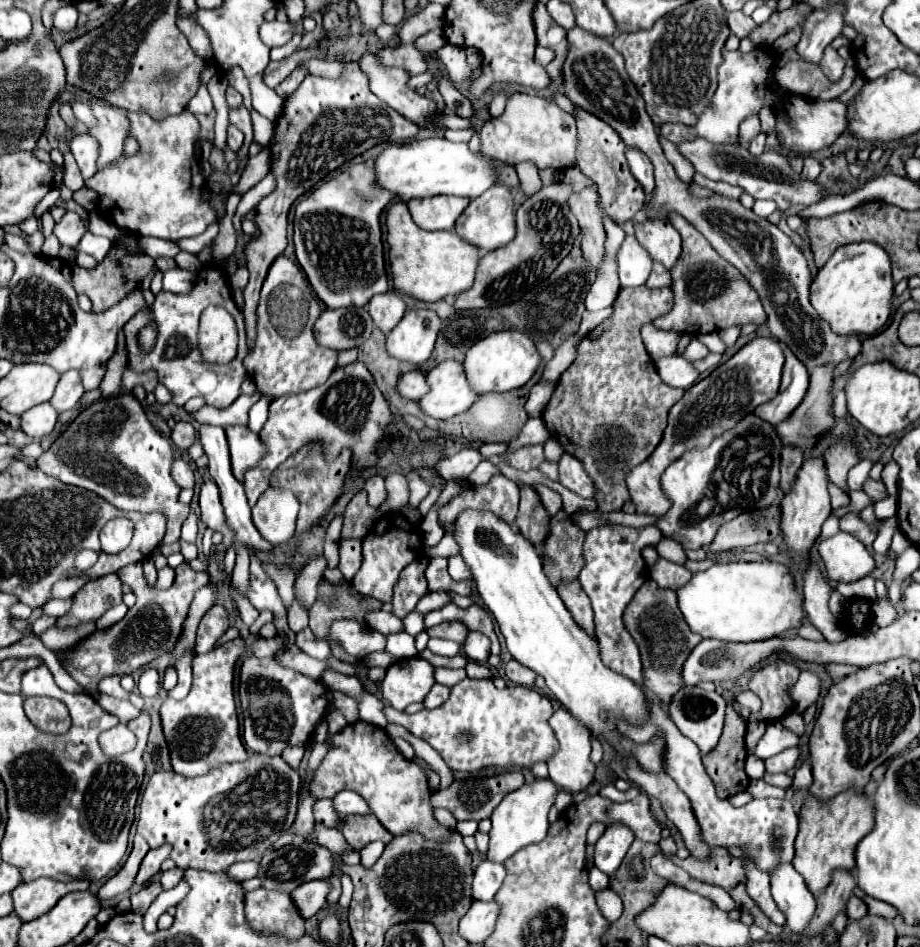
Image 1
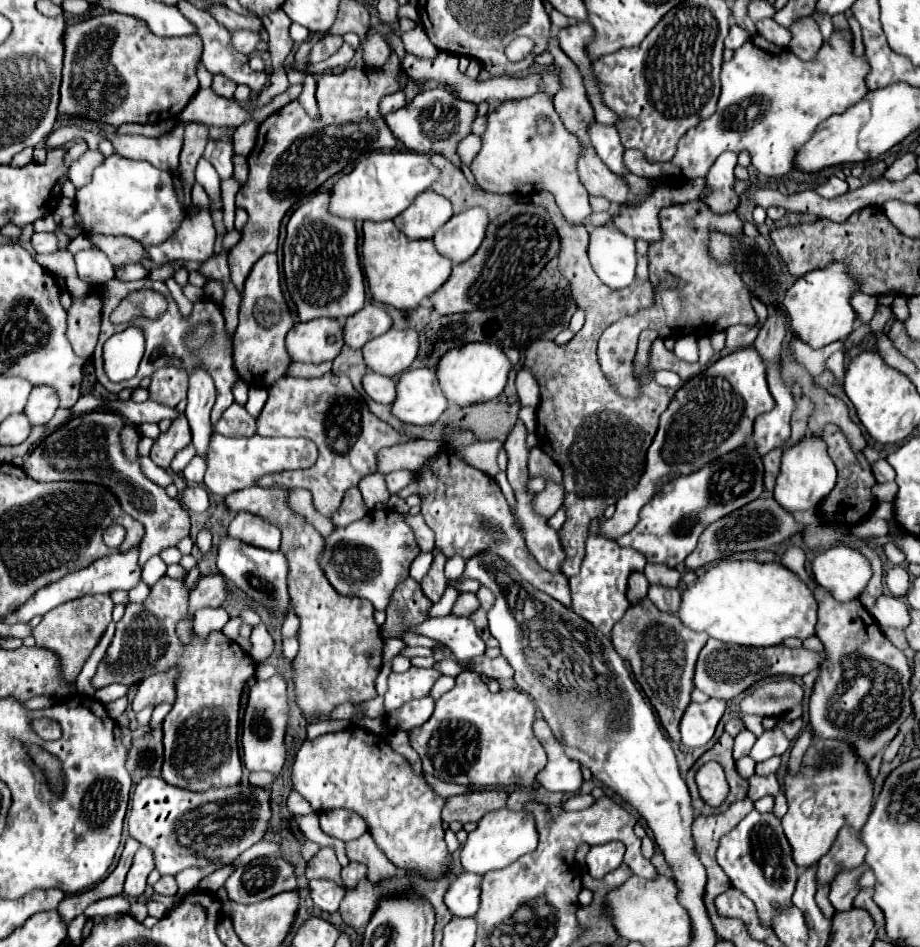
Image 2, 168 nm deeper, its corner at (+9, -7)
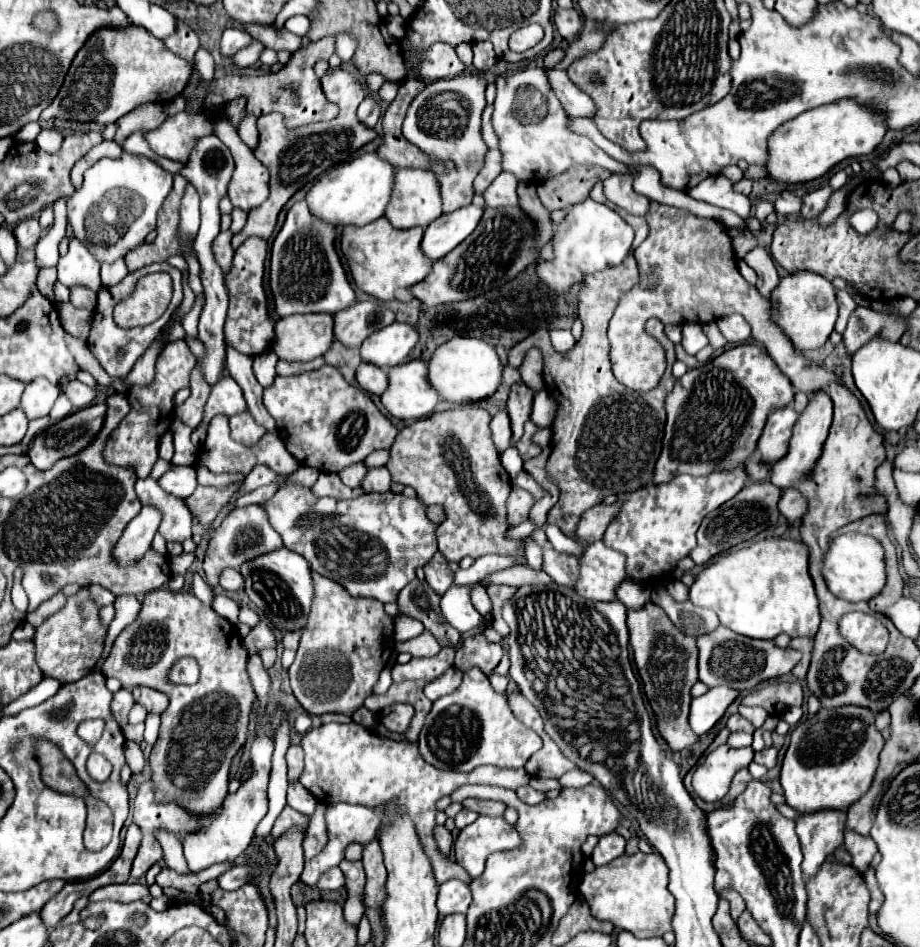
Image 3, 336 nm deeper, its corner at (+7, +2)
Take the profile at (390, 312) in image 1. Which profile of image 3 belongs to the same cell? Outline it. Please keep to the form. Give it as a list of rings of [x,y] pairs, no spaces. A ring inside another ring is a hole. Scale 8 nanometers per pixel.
[[[356,302],[354,306],[334,314],[334,334],[344,346],[354,348],[360,346],[364,338],[368,338],[372,332],[392,322],[394,312],[388,310],[382,302]]]

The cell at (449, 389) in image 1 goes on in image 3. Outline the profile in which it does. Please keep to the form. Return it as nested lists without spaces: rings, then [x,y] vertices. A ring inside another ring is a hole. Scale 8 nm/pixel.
[[[410,360],[406,364],[390,368],[390,386],[380,396],[384,408],[400,418],[424,418],[430,416],[440,402],[440,394],[428,382],[428,362]]]

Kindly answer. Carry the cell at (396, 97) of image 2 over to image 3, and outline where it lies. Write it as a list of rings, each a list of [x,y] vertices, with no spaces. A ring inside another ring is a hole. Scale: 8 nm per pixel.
[[[370,96],[368,100],[364,100],[358,108],[358,114],[366,120],[366,126],[376,126],[380,116],[382,116],[382,106],[380,106],[380,100]]]

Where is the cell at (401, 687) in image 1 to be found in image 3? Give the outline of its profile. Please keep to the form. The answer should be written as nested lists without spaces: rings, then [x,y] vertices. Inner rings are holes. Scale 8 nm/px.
[[[442,648],[440,654],[436,654],[434,658],[412,658],[408,664],[396,662],[392,666],[392,680],[394,682],[404,682],[404,680],[432,682],[450,666],[454,666],[454,648]]]

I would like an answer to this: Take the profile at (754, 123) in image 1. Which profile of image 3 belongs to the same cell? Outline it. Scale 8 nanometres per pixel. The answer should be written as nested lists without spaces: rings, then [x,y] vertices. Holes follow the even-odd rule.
[[[708,176],[702,180],[702,184],[688,190],[688,196],[694,200],[704,200],[708,204],[714,204],[718,208],[728,208],[736,212],[740,218],[748,218],[750,214],[750,200],[734,190],[734,184],[724,176]]]

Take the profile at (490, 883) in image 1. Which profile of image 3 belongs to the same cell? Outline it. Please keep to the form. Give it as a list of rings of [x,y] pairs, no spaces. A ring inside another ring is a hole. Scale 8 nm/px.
[[[454,878],[448,880],[444,884],[440,884],[440,892],[438,892],[438,912],[448,916],[448,914],[456,914],[456,912],[466,912],[468,906],[472,902],[472,894],[470,894],[470,884]]]

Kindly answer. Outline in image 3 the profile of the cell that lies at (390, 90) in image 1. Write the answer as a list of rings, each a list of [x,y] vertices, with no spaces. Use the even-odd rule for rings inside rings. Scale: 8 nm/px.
[[[456,76],[452,80],[436,80],[430,82],[412,100],[406,114],[406,140],[420,150],[436,156],[438,160],[452,162],[454,170],[450,174],[442,174],[442,166],[432,166],[442,186],[444,212],[454,212],[462,206],[468,206],[474,198],[472,182],[482,168],[484,154],[488,150],[480,136],[480,120],[486,106],[484,90],[486,80],[480,76]]]

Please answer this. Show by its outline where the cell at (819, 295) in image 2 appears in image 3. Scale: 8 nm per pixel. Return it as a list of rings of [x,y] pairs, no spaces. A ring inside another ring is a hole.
[[[800,270],[788,274],[786,278],[780,280],[780,286],[776,286],[774,298],[770,298],[770,302],[772,302],[774,322],[782,326],[784,334],[792,340],[794,348],[800,352],[820,348],[832,334],[834,324],[838,320],[838,302],[834,286],[828,278],[824,278],[818,272]]]

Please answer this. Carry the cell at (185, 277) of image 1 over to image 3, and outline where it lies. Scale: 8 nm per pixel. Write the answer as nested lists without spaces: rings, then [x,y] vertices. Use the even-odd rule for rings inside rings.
[[[198,294],[196,300],[194,300],[194,306],[190,312],[184,314],[182,318],[182,328],[188,332],[188,334],[196,334],[196,324],[198,324],[198,318],[200,318],[200,312],[204,308],[204,302],[206,302],[206,296],[204,294]]]

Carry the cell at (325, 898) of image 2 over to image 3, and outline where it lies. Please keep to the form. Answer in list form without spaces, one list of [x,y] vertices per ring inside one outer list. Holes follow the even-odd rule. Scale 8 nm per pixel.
[[[330,804],[326,808],[326,824],[328,824],[328,846],[326,850],[322,850],[322,854],[314,856],[310,862],[306,862],[306,870],[302,872],[300,880],[312,888],[316,888],[320,876],[324,872],[328,872],[330,868],[338,866],[342,860],[344,860],[344,848],[350,844],[350,842],[360,842],[360,844],[366,844],[370,840],[376,838],[376,832],[380,828],[380,814],[376,810],[370,810],[366,806],[354,806],[354,804]]]

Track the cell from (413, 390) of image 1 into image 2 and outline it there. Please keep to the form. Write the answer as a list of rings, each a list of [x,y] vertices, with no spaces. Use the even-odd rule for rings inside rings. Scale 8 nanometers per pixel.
[[[368,371],[362,379],[362,387],[366,391],[366,395],[378,403],[384,403],[384,405],[390,405],[396,397],[396,383],[394,379],[390,377],[384,377],[384,375],[378,375],[374,371]]]

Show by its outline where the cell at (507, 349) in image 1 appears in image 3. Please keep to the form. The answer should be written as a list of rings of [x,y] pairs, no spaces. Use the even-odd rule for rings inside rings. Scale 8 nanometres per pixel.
[[[452,338],[442,344],[428,362],[430,384],[438,390],[442,400],[448,402],[478,402],[488,398],[502,384],[504,364],[496,354],[496,346],[480,338]]]

